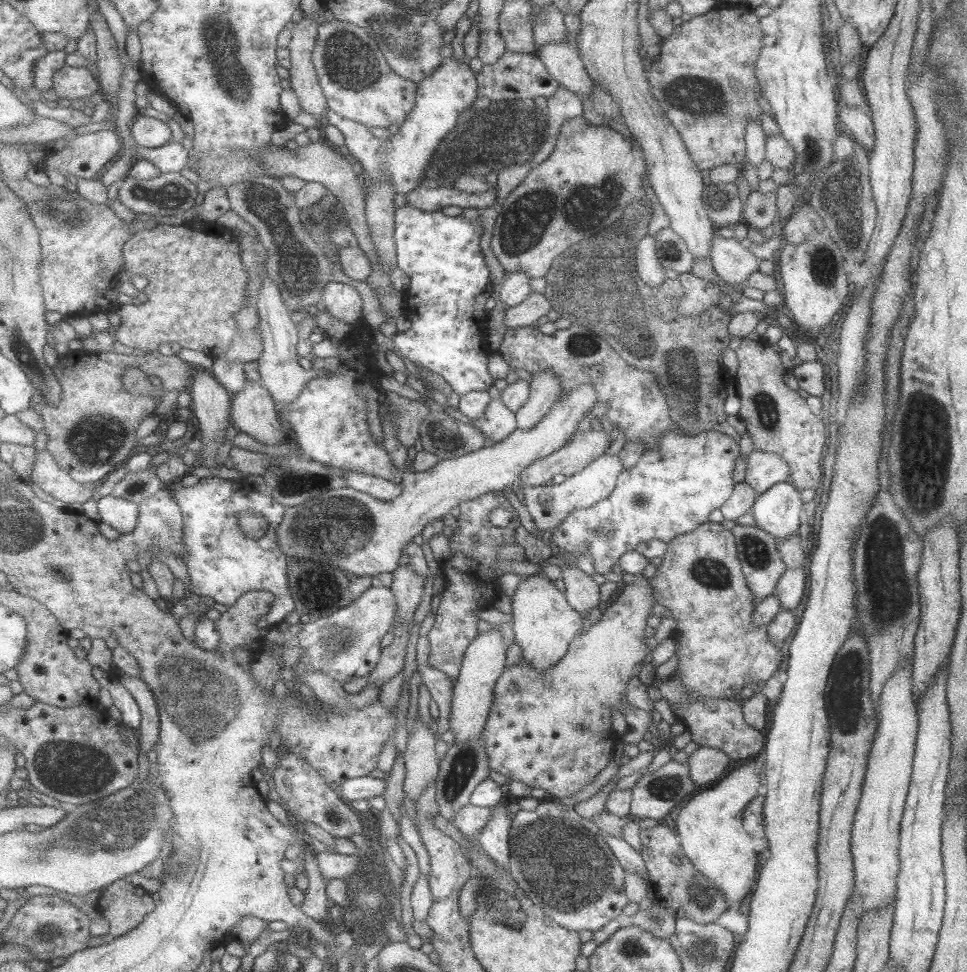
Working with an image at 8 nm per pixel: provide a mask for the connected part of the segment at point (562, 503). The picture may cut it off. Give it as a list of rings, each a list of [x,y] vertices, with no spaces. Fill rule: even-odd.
[[[607,452],[591,462],[574,476],[556,480],[553,485],[530,486],[524,489],[525,501],[531,510],[539,532],[553,532],[577,510],[591,508],[608,498],[615,491],[616,483],[623,472],[623,461],[619,455]]]

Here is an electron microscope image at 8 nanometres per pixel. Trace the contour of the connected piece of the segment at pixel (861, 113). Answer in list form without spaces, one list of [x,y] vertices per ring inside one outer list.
[[[840,105],[839,122],[864,148],[872,151],[875,147],[875,126],[870,111],[865,107]]]

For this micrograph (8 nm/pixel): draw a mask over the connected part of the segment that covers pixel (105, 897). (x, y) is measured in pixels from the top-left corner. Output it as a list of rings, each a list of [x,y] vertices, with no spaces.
[[[126,880],[112,884],[101,892],[98,909],[112,923],[111,933],[104,936],[102,944],[110,944],[118,937],[135,931],[150,913],[156,911],[158,899],[146,888],[128,884]]]

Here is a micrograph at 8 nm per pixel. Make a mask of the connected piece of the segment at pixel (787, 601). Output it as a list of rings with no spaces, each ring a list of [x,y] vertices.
[[[807,562],[800,568],[787,568],[786,572],[780,577],[779,583],[775,588],[775,595],[780,601],[780,606],[784,610],[798,608],[804,596],[806,588],[806,574],[809,573]]]

